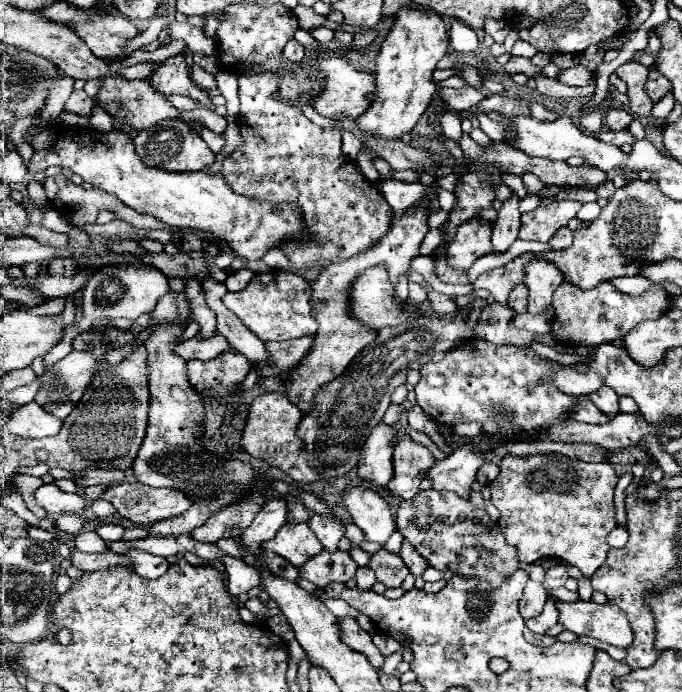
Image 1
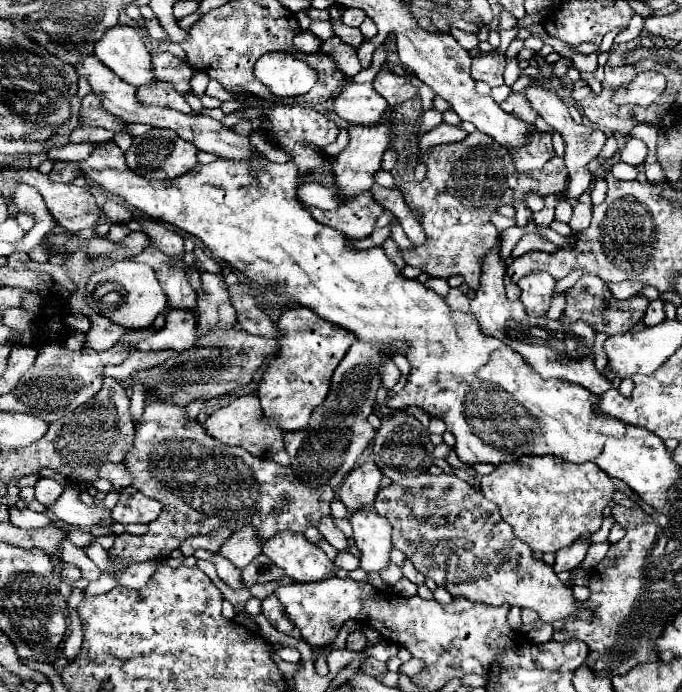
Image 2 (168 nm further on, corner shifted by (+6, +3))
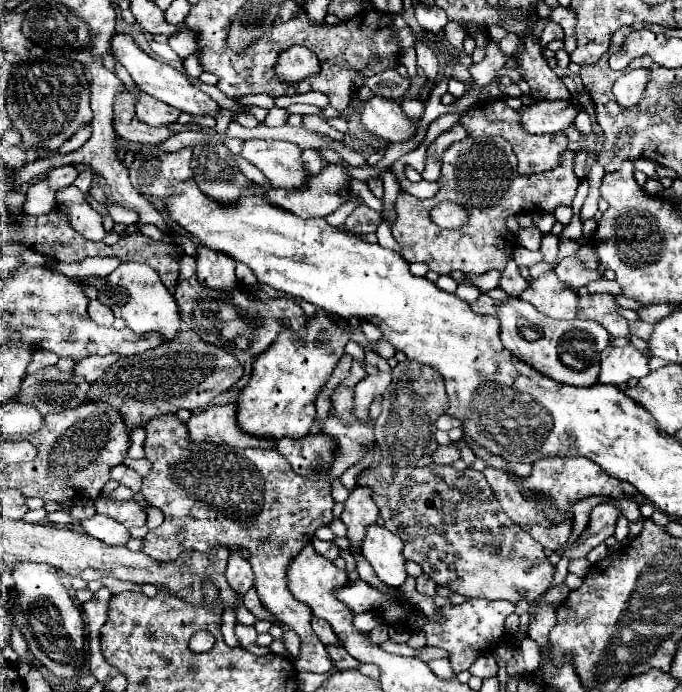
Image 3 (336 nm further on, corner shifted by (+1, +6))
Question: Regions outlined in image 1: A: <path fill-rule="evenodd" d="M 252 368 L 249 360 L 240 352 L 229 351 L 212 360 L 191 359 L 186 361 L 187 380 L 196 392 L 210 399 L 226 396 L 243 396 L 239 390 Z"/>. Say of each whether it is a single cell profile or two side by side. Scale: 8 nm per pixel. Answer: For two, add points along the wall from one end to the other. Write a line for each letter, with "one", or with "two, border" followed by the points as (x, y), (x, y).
A: one

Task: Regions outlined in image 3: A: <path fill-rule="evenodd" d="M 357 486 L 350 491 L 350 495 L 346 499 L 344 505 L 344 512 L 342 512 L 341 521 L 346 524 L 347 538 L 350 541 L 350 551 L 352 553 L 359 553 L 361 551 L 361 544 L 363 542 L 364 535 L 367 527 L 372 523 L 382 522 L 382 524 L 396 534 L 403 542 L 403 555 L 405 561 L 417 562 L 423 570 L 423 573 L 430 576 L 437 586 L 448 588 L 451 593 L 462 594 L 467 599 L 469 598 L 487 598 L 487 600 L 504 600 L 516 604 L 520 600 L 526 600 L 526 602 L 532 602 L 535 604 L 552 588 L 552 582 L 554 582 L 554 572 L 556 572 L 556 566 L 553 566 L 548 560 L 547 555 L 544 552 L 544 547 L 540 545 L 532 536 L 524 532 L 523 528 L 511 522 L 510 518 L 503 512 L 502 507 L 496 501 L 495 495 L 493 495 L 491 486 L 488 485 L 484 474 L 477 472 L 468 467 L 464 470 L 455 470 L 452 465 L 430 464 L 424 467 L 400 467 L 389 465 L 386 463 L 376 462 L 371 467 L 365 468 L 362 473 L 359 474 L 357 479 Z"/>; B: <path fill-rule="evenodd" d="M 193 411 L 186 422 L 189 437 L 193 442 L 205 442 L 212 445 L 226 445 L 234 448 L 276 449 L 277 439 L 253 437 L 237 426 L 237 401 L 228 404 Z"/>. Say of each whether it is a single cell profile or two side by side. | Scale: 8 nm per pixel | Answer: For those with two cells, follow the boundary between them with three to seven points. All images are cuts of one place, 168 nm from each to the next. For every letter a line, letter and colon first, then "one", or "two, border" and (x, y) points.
A: two, border (358, 485), (366, 485), (372, 492), (371, 497), (378, 509), (380, 521)
B: one

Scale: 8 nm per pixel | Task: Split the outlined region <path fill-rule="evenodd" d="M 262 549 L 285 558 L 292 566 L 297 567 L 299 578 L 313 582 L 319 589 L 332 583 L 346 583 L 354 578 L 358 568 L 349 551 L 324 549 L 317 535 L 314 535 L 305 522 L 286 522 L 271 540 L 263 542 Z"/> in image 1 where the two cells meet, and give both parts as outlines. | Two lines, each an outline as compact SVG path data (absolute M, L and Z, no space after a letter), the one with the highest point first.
M286 522L271 540L263 542L262 549L275 552L298 569L324 547L307 523Z
M323 549L298 568L298 576L324 589L326 585L351 580L357 568L349 551Z

